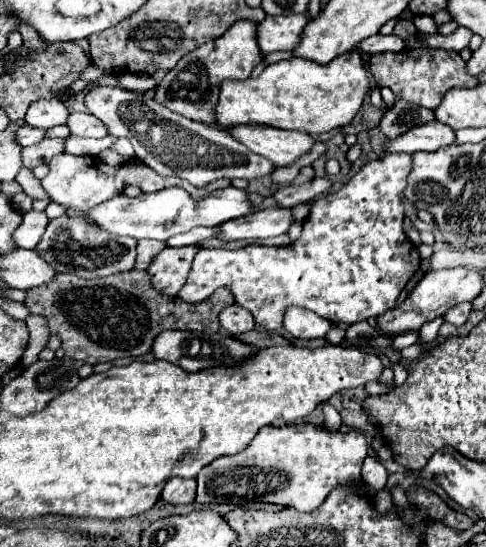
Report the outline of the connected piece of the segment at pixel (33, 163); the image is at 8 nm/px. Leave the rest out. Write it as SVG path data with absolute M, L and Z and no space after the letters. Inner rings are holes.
M44 139L28 149L22 149L22 165L26 169L34 169L38 165L48 163L54 155L64 151L64 139Z

